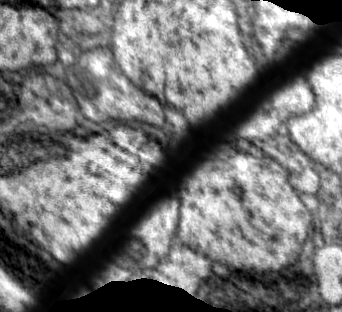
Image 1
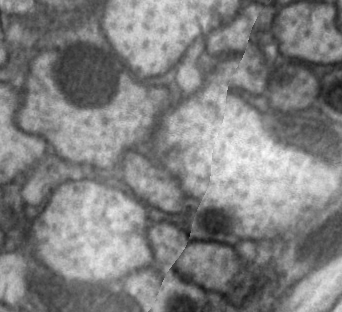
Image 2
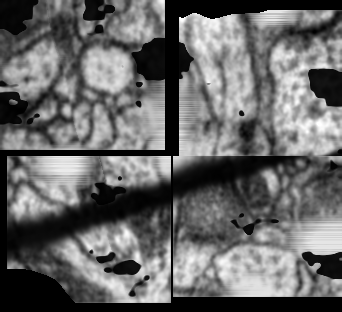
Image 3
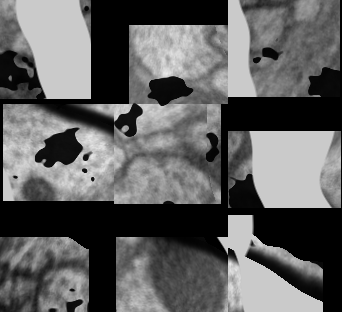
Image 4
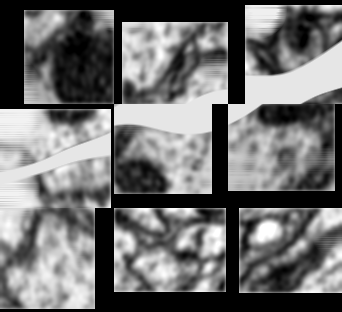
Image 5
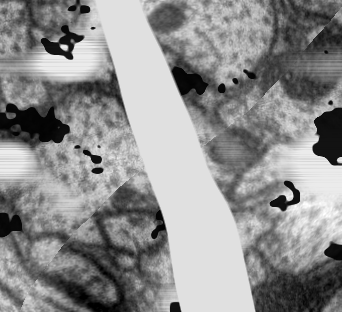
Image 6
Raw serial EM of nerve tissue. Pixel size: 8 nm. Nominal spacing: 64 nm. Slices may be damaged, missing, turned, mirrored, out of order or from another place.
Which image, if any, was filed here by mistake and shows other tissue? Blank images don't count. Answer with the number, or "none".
3

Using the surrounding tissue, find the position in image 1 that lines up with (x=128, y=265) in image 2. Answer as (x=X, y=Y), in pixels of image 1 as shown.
(x=205, y=242)

